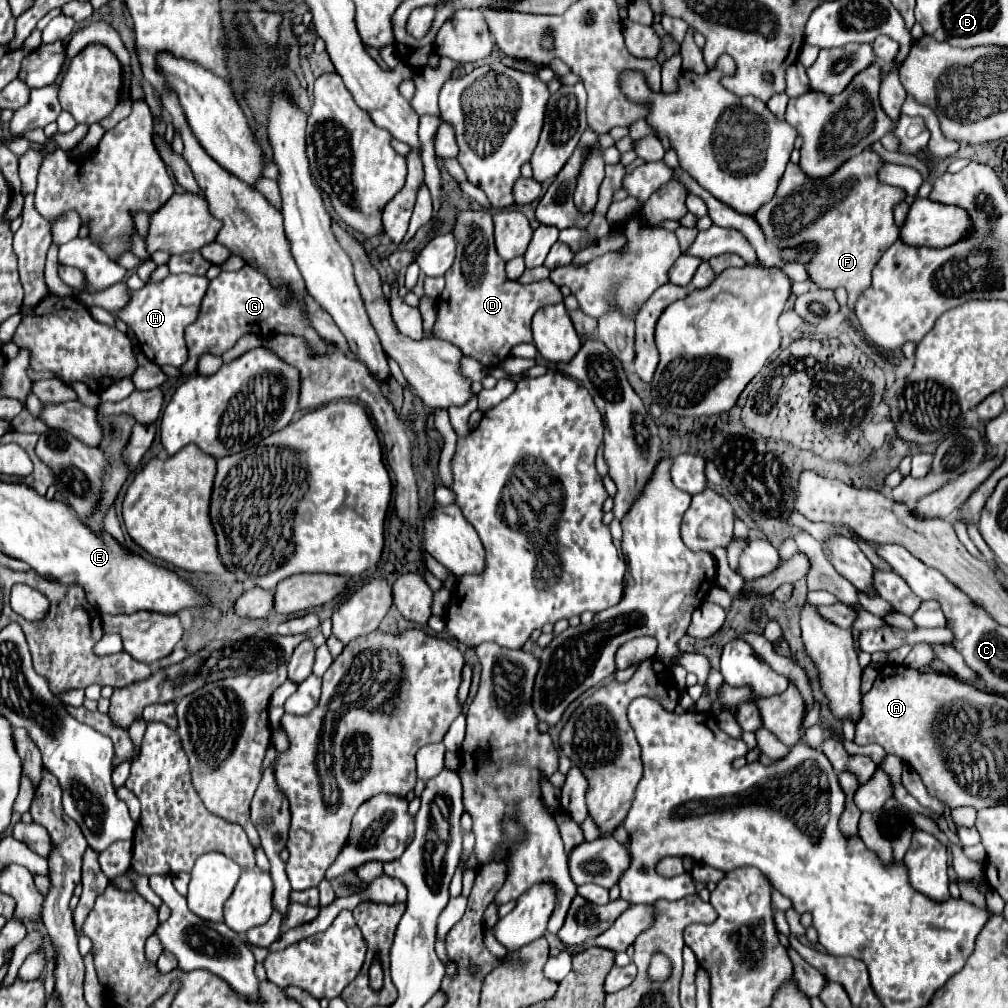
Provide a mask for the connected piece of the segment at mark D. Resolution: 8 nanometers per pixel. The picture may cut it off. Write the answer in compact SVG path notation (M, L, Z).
M464 211L458 215L454 235L458 239L456 261L446 273L446 291L438 299L438 317L432 337L446 339L460 347L464 357L480 361L484 367L500 365L514 345L532 343L532 315L552 303L562 303L560 289L550 281L522 285L506 277L506 261L494 247L494 223L490 211Z

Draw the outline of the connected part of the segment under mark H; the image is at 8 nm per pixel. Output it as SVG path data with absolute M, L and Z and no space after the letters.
M168 275L158 283L148 283L138 291L130 291L130 301L118 311L118 319L122 319L134 331L142 353L152 363L182 367L188 359L188 349L184 349L184 329L196 321L200 299L204 297L206 289L206 277Z

